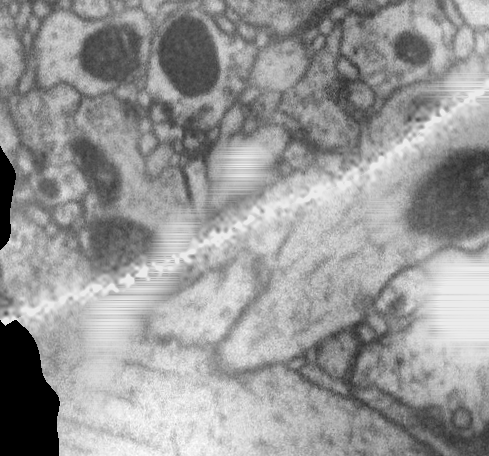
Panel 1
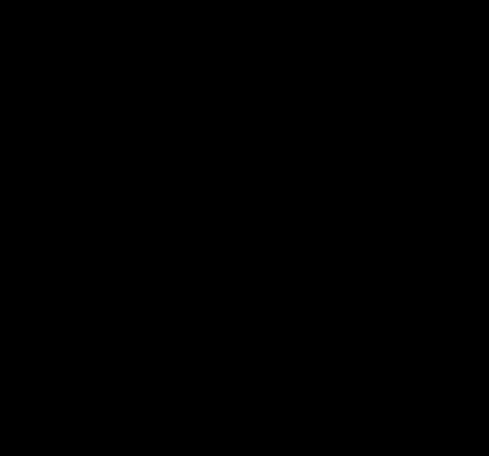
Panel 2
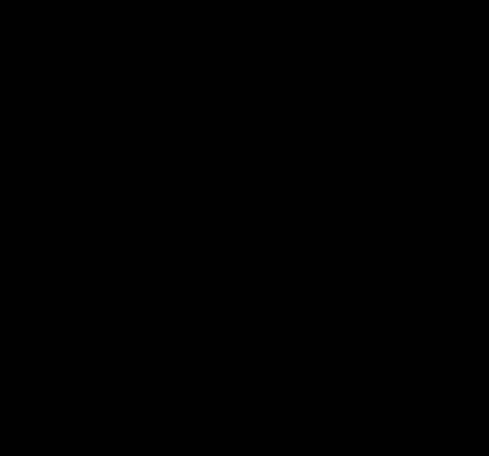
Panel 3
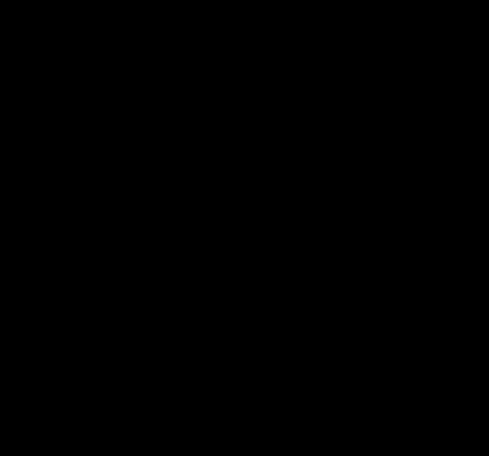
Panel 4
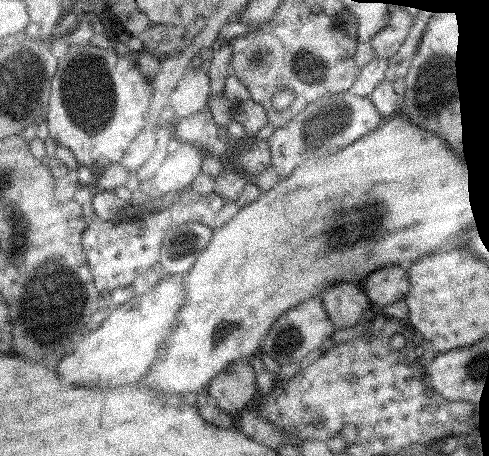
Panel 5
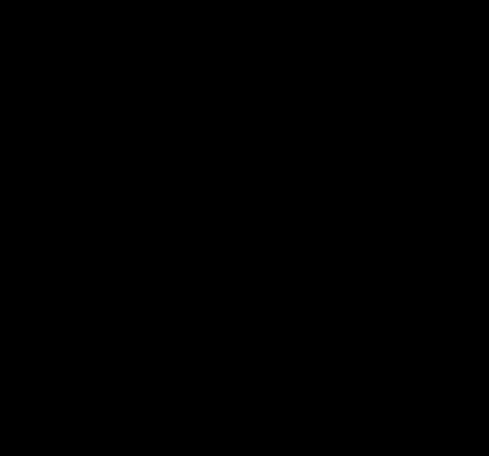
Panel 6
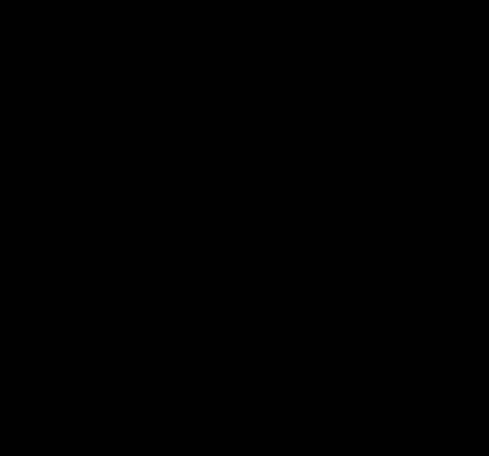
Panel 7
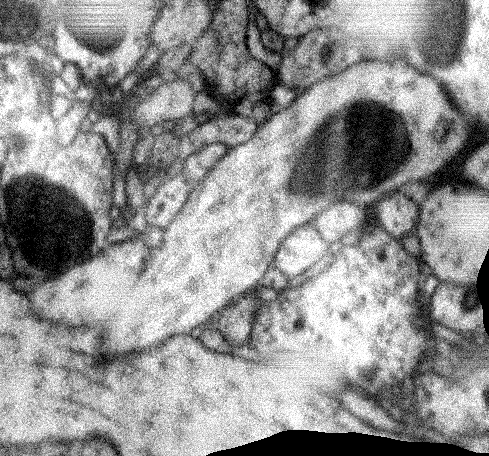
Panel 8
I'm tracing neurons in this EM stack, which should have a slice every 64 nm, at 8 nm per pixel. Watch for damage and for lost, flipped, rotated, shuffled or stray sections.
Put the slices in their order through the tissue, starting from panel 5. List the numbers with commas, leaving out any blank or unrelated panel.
5, 1, 8

